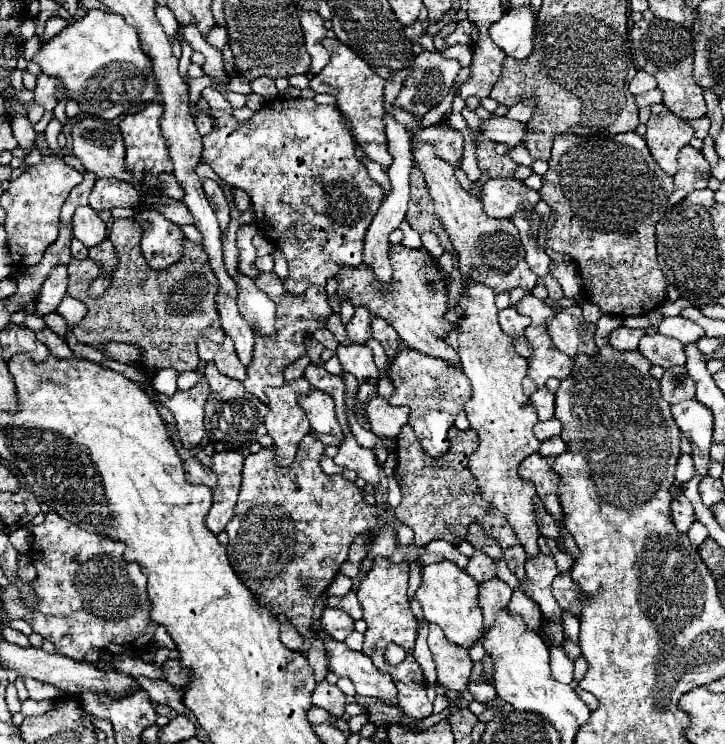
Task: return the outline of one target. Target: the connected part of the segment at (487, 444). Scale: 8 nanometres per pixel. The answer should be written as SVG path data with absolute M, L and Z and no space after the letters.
M468 280L460 290L458 308L464 312L456 322L456 328L446 336L446 342L458 352L460 368L472 384L472 398L466 402L464 412L472 430L478 432L478 450L470 456L470 470L474 472L484 498L500 512L506 514L508 522L516 530L520 544L528 556L536 556L538 550L538 526L536 510L532 498L536 488L522 480L518 474L518 464L538 452L538 438L532 434L532 426L538 422L536 412L522 392L522 378L526 376L528 360L514 352L512 338L500 330L498 308L494 304L492 288Z

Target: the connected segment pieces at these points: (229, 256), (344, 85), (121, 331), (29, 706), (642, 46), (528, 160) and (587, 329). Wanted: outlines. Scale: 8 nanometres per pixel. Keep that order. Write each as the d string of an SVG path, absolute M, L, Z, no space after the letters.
M230 220L230 228L228 234L224 236L224 262L226 262L226 270L232 278L236 278L238 274L238 246L236 246L236 230L238 230L238 222Z
M324 38L322 44L330 52L330 62L326 64L326 68L318 76L312 78L310 88L316 90L316 84L326 84L330 90L338 92L338 96L336 96L338 108L352 122L356 142L362 146L364 154L372 162L382 164L382 168L386 170L388 164L392 164L392 156L388 152L386 128L384 128L384 114L386 114L384 112L384 100L382 100L384 80L352 48L348 48L338 38Z
M120 218L112 222L110 228L110 236L108 236L116 248L116 258L118 264L116 268L110 272L110 286L106 288L106 292L98 298L90 298L88 290L90 284L102 274L106 272L104 266L100 266L98 262L92 262L90 258L84 260L76 260L72 258L68 264L68 276L70 276L70 284L68 284L68 296L80 300L86 304L88 314L72 326L72 334L88 346L94 346L96 350L102 352L102 356L108 358L106 354L106 344L110 340L116 342L130 342L140 346L140 364L138 368L142 372L146 372L148 376L156 376L160 370L164 368L172 368L178 374L182 374L184 370L198 370L200 368L200 358L196 352L196 342L200 338L208 338L212 342L222 342L226 338L222 326L220 326L220 314L216 308L216 296L218 296L218 280L208 264L208 256L202 250L202 246L188 242L184 244L184 256L180 258L180 262L172 264L172 268L166 268L164 272L152 272L152 268L148 268L148 264L144 264L144 258L140 256L140 230L136 228L136 224L130 218Z
M28 698L28 700L22 702L22 710L20 712L24 716L38 716L38 714L46 714L52 708L54 708L54 702L52 700L48 700L48 702L46 700L44 702L34 702L34 700Z
M640 20L630 30L630 42L632 42L632 54L644 72L652 74L658 80L658 88L664 92L664 106L674 112L682 120L694 120L706 114L706 102L702 96L702 90L692 78L694 70L694 52L692 52L692 36L690 32L672 22L664 20Z
M520 146L520 148L514 148L514 150L510 150L510 158L514 158L518 164L522 164L522 166L530 166L532 164L532 156L530 156L530 152L526 150L526 146Z
M568 306L556 312L552 320L546 324L548 336L552 338L554 346L568 356L576 354L594 354L594 326L586 324L582 318L580 306Z

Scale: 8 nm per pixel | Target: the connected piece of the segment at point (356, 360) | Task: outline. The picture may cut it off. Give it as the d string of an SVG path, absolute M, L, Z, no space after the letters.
M340 344L338 350L336 350L336 356L342 364L342 370L344 372L350 372L358 378L360 382L360 390L366 392L366 396L362 398L364 402L368 400L368 392L376 386L378 382L378 368L372 360L372 350L368 346L362 346L362 344Z

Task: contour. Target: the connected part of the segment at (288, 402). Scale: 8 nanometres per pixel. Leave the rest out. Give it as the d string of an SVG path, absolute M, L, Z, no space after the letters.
M298 378L298 380L292 380L292 382L286 382L278 388L268 388L266 390L266 396L268 396L268 406L270 406L270 414L264 418L264 426L268 430L268 434L272 436L274 440L274 446L276 446L276 460L280 466L290 466L294 462L294 454L298 450L298 444L300 440L310 434L310 424L308 424L308 418L304 414L304 408L298 404L298 398L300 396L306 396L310 394L310 384L306 378Z

